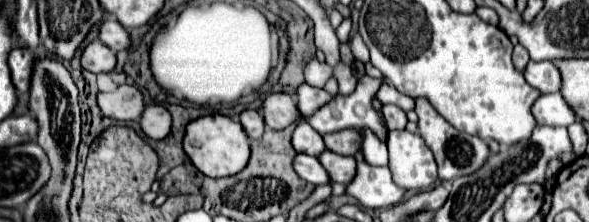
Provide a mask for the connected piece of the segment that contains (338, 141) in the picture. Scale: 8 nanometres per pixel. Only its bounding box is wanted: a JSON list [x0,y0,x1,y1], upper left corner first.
[323,129,363,155]

